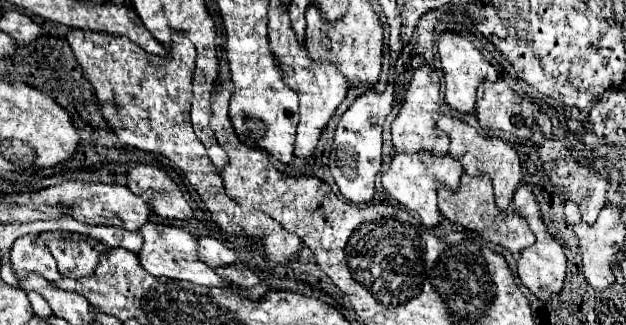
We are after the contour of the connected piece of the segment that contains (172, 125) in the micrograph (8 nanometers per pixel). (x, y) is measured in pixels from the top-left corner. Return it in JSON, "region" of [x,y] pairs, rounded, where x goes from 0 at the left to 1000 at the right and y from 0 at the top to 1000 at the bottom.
{"region":[[[110,92],[107,129],[139,240],[152,265],[161,351],[177,382],[190,431],[222,462],[260,474],[276,505],[283,505],[331,628],[337,671],[363,720],[388,720],[414,732],[420,745],[430,788],[430,825],[439,825],[449,806],[474,788],[481,738],[468,714],[446,702],[446,689],[439,689],[439,677],[433,677],[433,665],[427,665],[420,646],[395,646],[379,615],[369,615],[359,597],[350,529],[343,529],[327,449],[312,418],[302,369],[308,302],[305,252],[312,215],[312,142],[296,105],[280,98],[267,172],[238,166],[196,111],[177,111],[149,92]]]}

